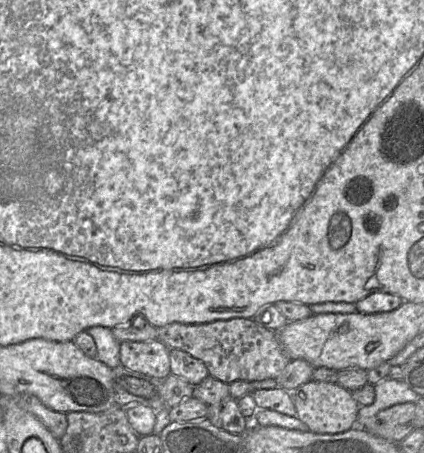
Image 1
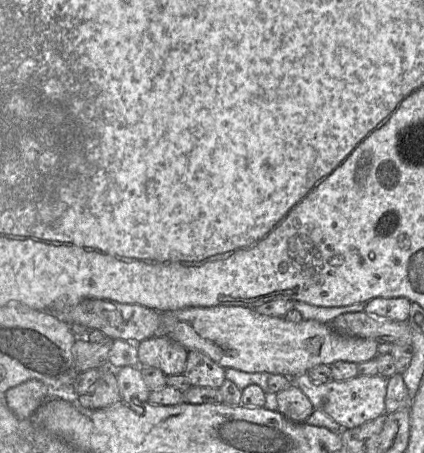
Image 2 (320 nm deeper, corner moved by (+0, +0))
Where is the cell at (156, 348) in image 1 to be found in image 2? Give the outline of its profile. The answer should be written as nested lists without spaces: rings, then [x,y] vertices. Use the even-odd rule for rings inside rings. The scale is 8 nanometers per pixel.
[[[154,336],[137,346],[140,367],[159,368],[166,376],[183,374],[188,349],[168,336]]]

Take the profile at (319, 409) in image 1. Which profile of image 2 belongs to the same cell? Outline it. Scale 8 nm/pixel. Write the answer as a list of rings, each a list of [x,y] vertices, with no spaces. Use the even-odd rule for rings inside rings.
[[[305,373],[292,380],[293,384],[311,401],[314,410],[321,410],[327,414],[342,429],[356,428],[385,413],[387,378],[379,374],[374,376],[357,375],[345,381],[335,381],[332,379],[326,383],[317,383]]]

